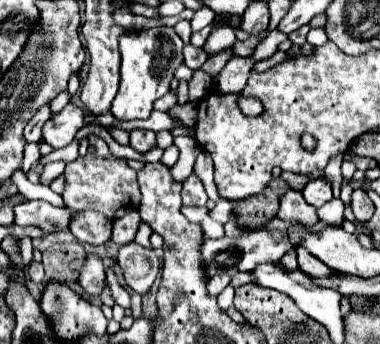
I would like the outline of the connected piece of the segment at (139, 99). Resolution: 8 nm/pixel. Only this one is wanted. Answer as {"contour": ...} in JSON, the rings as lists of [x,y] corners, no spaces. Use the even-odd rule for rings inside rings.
{"contour":[[[150,28],[142,30],[140,34],[124,34],[120,38],[120,54],[122,54],[122,68],[120,68],[120,88],[116,98],[112,100],[112,116],[116,120],[144,120],[152,112],[154,100],[162,98],[170,92],[170,82],[174,78],[176,68],[184,62],[182,58],[182,38],[174,32],[174,28]]]}

